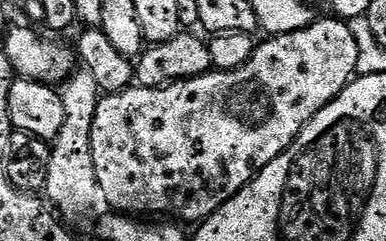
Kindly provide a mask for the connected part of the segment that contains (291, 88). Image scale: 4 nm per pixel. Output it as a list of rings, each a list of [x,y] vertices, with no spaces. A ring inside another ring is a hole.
[[[336,16],[328,17],[318,17],[310,26],[302,30],[296,30],[290,34],[275,34],[266,37],[264,39],[266,42],[258,41],[254,45],[251,60],[247,60],[247,64],[243,64],[234,70],[214,68],[208,74],[198,78],[188,78],[182,82],[172,82],[169,86],[147,88],[146,86],[134,84],[128,90],[120,90],[117,94],[105,94],[101,99],[101,103],[97,106],[95,124],[91,124],[91,156],[95,160],[95,176],[101,189],[102,199],[106,203],[110,202],[117,209],[114,211],[120,212],[125,216],[170,214],[173,217],[170,219],[176,220],[181,224],[186,224],[185,222],[200,224],[206,218],[210,218],[224,202],[235,197],[264,166],[271,164],[271,160],[279,157],[299,136],[302,128],[327,104],[331,104],[331,100],[335,96],[339,96],[339,92],[343,92],[343,88],[348,86],[358,73],[357,65],[361,62],[361,46],[357,43],[357,38],[353,35],[352,28],[349,27],[352,25]]]

